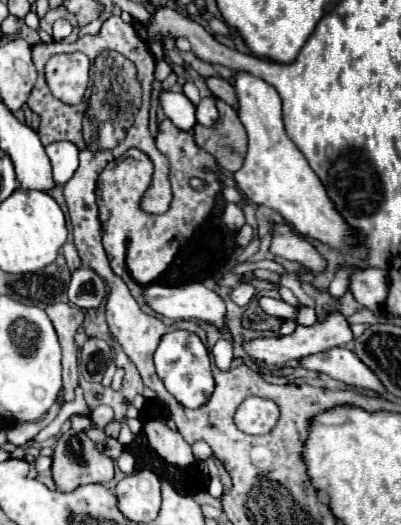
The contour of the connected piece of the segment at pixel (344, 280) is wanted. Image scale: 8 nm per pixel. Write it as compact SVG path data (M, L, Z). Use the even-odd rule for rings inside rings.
M345 265L345 267L341 267L337 273L335 273L335 279L331 281L331 285L329 285L329 295L339 303L341 301L341 297L347 293L347 289L349 289L349 273L351 273L351 265Z

